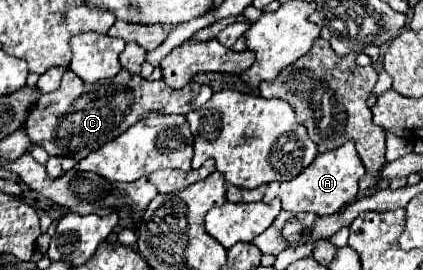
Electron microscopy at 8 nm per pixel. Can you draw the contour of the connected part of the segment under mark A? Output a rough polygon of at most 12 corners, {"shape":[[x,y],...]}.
{"shape":[[346,142],[290,182],[272,182],[264,202],[330,216],[356,200],[366,174]]}

